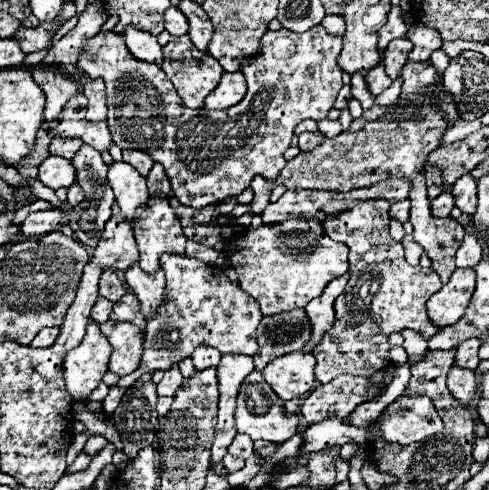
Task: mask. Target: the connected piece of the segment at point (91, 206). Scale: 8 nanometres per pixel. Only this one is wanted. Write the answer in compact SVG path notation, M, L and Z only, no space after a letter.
M79 148L79 152L73 156L71 164L77 170L77 184L83 188L85 200L79 202L79 206L71 208L71 212L69 212L69 226L71 226L71 230L75 232L75 236L77 236L77 240L81 244L85 244L89 248L95 248L99 238L101 238L105 222L111 218L111 206L115 202L113 190L107 184L107 164L103 162L101 154L95 148Z

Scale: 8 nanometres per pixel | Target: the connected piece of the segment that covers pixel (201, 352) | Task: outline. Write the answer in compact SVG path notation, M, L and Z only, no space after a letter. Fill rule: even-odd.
M197 346L191 358L193 358L195 370L205 370L209 366L217 366L221 354L219 354L219 350L215 350L211 346Z

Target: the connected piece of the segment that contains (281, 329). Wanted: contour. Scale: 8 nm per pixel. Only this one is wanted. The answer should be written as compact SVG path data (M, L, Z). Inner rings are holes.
M303 308L267 316L257 326L259 350L253 356L255 368L263 370L273 358L297 352L303 348L311 334L311 324Z

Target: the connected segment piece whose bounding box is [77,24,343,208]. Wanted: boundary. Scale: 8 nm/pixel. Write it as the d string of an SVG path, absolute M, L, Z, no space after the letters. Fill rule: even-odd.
M321 24L313 26L303 34L295 34L291 30L267 32L263 36L263 50L247 66L243 66L247 78L247 94L245 98L227 108L227 110L207 110L197 108L191 110L183 106L177 90L171 86L171 80L163 74L163 70L151 62L141 62L129 54L123 36L115 32L99 32L93 36L83 54L79 56L79 70L83 70L89 78L103 78L107 84L107 124L113 136L113 142L119 148L133 148L147 152L155 162L163 164L165 174L171 180L171 190L175 198L193 208L203 208L213 202L221 202L227 196L239 196L251 180L261 174L263 178L277 178L277 174L287 164L283 152L289 148L295 126L305 120L323 120L327 118L329 108L333 108L335 98L343 86L341 70L337 66L337 56L341 52L341 36L329 34Z

